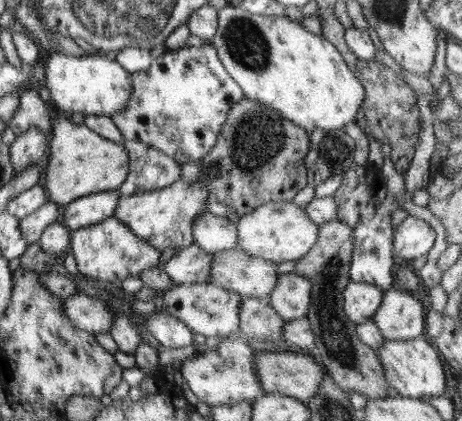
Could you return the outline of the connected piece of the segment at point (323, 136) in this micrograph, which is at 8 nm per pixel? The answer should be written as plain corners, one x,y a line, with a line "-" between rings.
315,130
309,133
310,148
305,156
307,183
319,185
355,164
356,143
344,131

